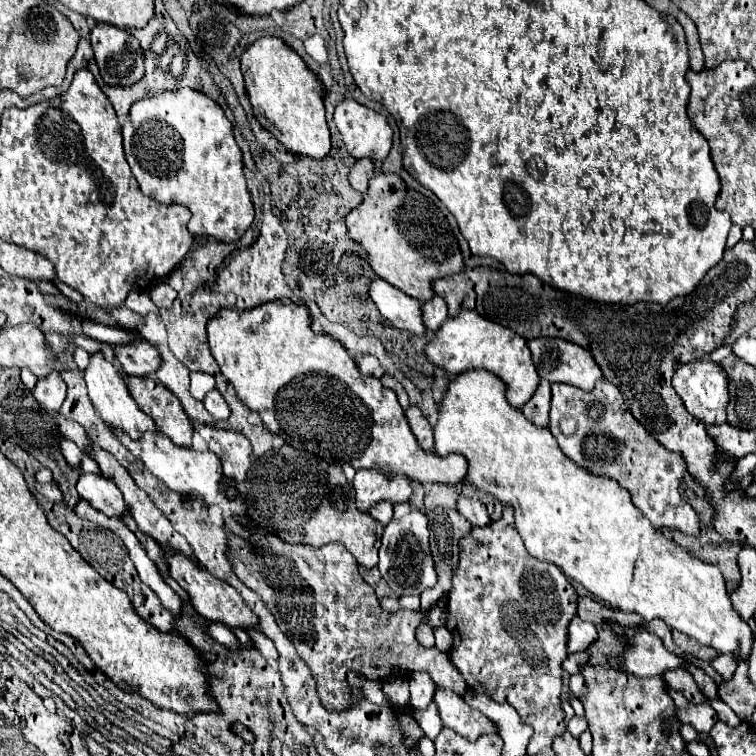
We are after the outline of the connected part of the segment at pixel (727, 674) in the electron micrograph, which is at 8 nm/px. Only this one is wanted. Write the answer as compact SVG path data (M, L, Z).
M725 653L725 655L719 655L711 665L715 667L717 673L723 675L725 681L729 681L737 669L737 663L739 663L739 657L735 653Z

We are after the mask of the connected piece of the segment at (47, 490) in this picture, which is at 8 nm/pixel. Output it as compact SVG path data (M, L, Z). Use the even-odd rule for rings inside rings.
M51 481L51 483L47 483L47 485L37 483L37 491L39 491L45 499L49 499L49 501L53 501L53 503L63 501L63 493L59 491L59 483L57 483L57 481Z

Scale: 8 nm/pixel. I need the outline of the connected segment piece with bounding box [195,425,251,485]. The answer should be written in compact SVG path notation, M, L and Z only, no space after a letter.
M195 425L203 439L207 439L209 451L223 461L223 473L227 479L241 485L251 467L251 443L243 433L219 431L207 425Z

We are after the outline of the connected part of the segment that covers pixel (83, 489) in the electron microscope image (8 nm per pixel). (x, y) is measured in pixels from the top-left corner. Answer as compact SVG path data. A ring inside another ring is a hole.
M81 473L77 481L77 493L93 509L101 511L107 517L121 521L129 513L129 507L123 501L123 493L119 493L119 489L115 489L115 485L105 477L93 473Z

